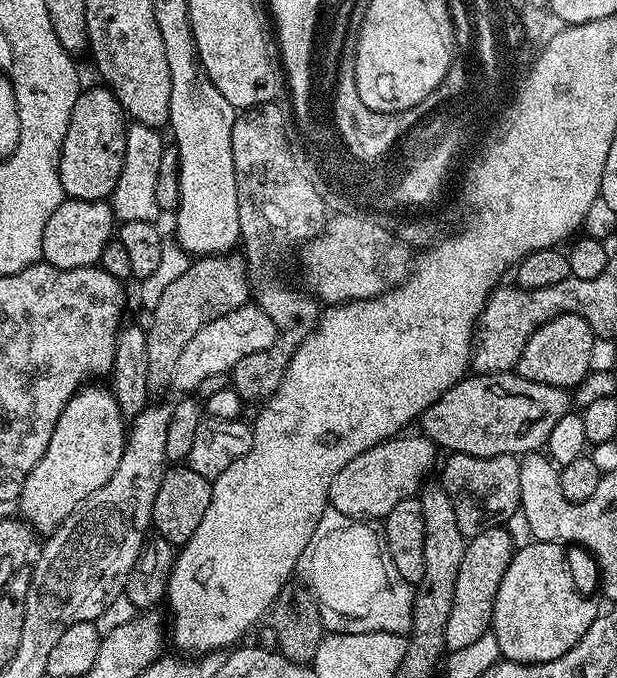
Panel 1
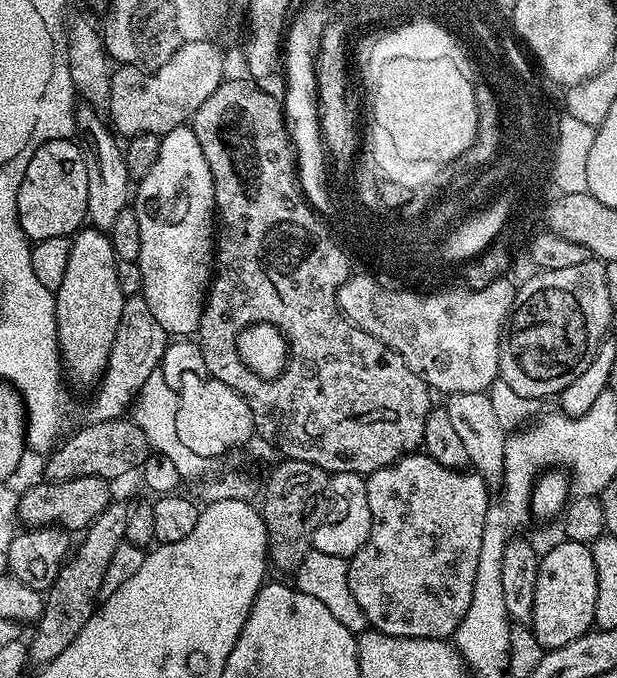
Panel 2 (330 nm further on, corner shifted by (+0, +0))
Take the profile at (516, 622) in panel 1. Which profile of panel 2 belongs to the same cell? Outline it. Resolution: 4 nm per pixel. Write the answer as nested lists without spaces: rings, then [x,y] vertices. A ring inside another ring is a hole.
[[[561,539],[548,553],[540,556],[538,566],[538,586],[534,586],[534,614],[530,621],[532,636],[547,650],[566,646],[566,642],[574,642],[574,638],[582,638],[587,632],[593,631],[596,615],[594,606],[598,598],[598,578],[594,570],[592,549],[587,544],[579,544],[573,540]]]

